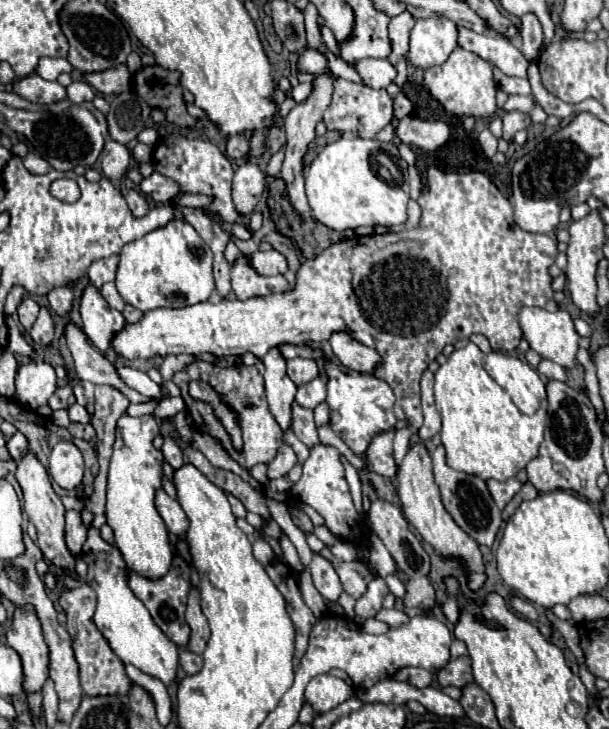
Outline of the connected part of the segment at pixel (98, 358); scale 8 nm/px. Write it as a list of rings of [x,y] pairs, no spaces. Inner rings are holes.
[[[68,325],[64,335],[66,335],[66,341],[68,341],[68,349],[74,357],[74,373],[76,373],[74,383],[76,381],[90,381],[94,385],[110,385],[110,387],[118,389],[120,393],[124,393],[130,403],[152,401],[150,397],[138,393],[136,389],[128,387],[120,379],[116,367],[104,357],[104,353],[100,353],[96,347],[92,347],[88,343],[82,329],[78,329],[76,325]]]

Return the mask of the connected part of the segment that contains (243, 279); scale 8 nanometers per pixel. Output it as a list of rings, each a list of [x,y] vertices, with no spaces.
[[[242,255],[232,265],[232,291],[240,301],[246,301],[250,297],[266,297],[272,293],[284,293],[288,291],[288,281],[284,275],[264,277],[258,275],[250,265],[248,257]]]

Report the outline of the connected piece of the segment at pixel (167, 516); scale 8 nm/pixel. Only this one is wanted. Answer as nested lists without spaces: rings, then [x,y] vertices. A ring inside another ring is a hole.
[[[158,489],[154,503],[156,503],[156,509],[158,509],[160,517],[164,519],[168,531],[182,537],[186,533],[186,529],[188,529],[188,519],[186,519],[186,513],[182,511],[180,503],[176,499],[168,497],[164,489]]]

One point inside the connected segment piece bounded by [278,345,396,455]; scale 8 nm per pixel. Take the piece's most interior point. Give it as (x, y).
(361, 406)

